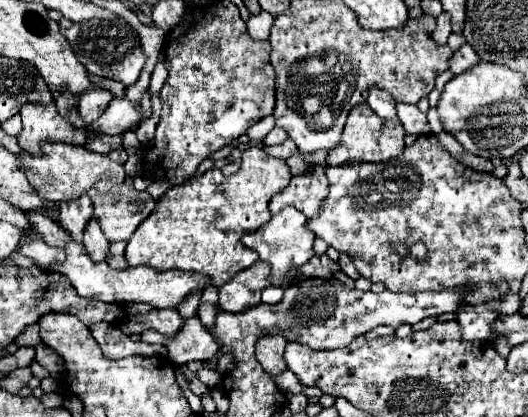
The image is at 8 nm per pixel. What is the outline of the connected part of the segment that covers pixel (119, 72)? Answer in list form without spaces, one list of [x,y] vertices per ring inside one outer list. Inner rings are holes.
[[[62,17],[60,19],[60,33],[66,37],[66,41],[74,49],[78,61],[90,73],[94,73],[98,77],[114,77],[116,81],[122,81],[126,87],[136,83],[136,79],[146,63],[138,33],[122,19],[116,19],[116,21],[90,19],[90,21],[82,21],[82,23],[72,23]]]

